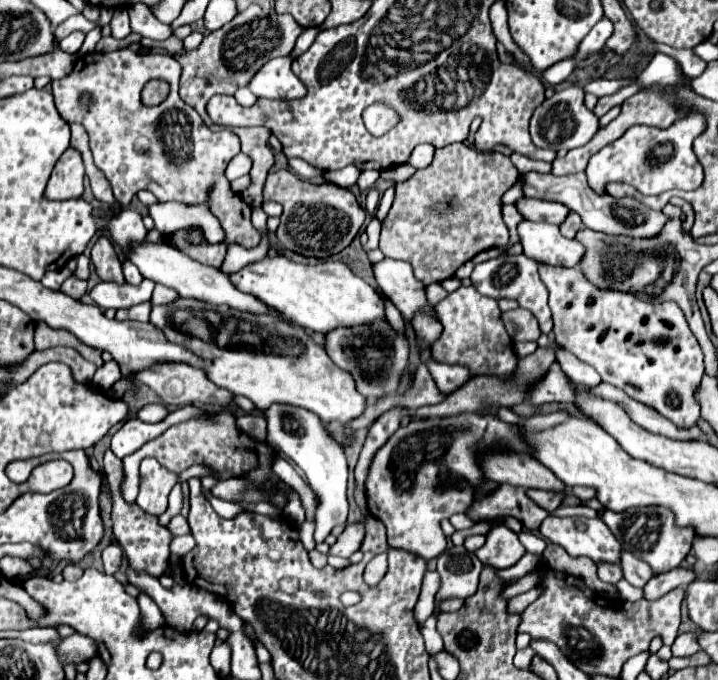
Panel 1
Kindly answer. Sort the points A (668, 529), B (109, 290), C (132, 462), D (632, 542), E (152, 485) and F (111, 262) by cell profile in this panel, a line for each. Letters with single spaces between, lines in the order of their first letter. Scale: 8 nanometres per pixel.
A D
B
C
E
F

